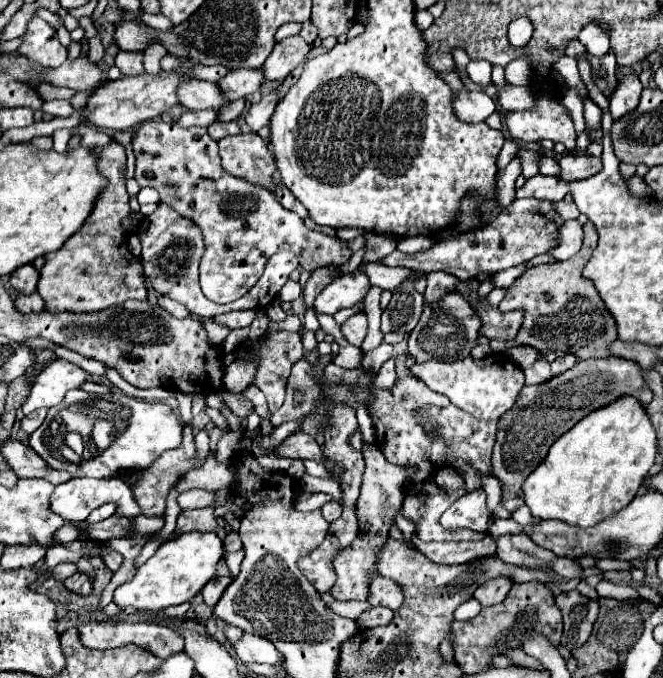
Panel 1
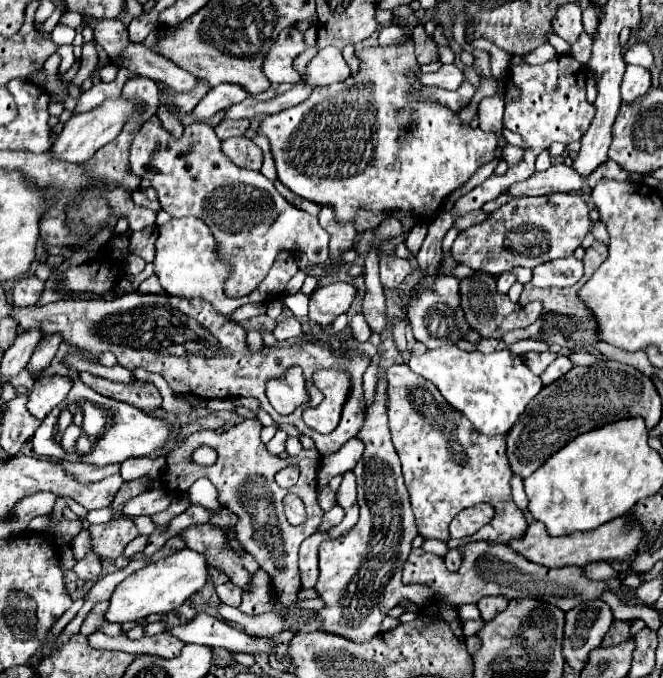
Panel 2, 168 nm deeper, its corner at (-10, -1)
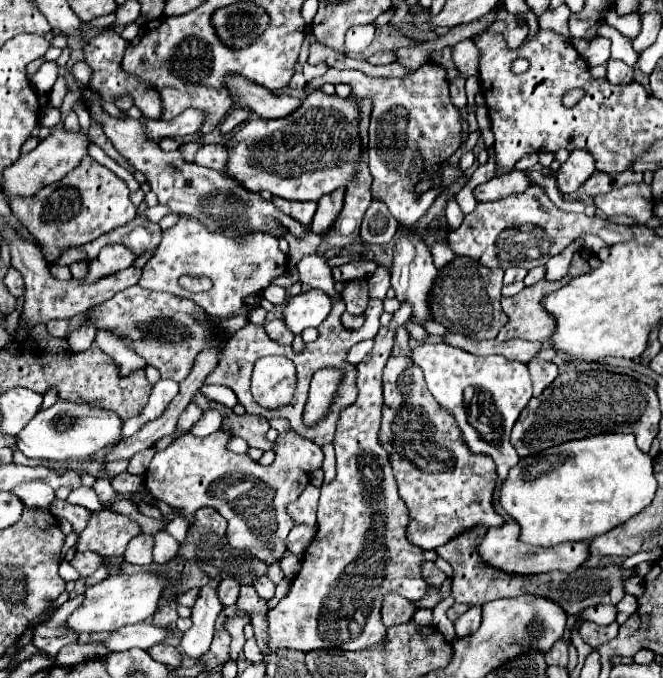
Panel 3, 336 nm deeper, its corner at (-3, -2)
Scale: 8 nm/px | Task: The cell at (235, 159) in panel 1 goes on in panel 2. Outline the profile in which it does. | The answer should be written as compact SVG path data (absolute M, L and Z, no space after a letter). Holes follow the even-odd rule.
M240 136L240 138L228 138L228 140L222 142L222 146L224 146L224 152L228 154L228 158L236 166L260 172L264 154L262 154L262 150L250 138L244 138L244 136Z

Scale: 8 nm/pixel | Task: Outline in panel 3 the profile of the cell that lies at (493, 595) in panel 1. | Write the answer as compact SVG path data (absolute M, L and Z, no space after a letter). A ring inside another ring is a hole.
M473 605L467 613L463 613L463 615L455 621L457 637L463 639L463 637L475 633L475 631L479 629L479 623L481 623L481 607L479 607L479 605Z

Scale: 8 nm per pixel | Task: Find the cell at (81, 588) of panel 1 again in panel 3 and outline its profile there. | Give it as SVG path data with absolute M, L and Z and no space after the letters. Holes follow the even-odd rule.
M85 551L85 553L75 553L71 565L81 573L81 577L89 577L97 571L97 567L103 563L103 557L93 553L93 551Z

